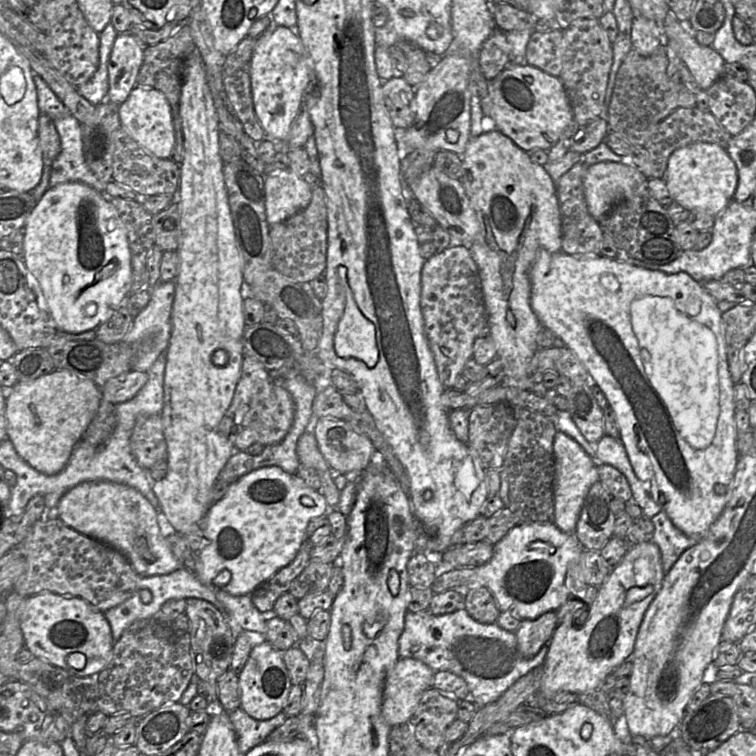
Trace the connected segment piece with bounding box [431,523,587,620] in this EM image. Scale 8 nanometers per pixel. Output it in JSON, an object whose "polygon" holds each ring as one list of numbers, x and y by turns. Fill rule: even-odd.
{"polygon":[[554,523,518,524,494,545,490,561,478,567,455,568,439,574,431,590,434,594,455,590,466,595,472,588,485,587,492,593,500,612,509,611,521,620,534,620,546,612,557,611,568,598,586,588,582,570,583,551,575,534,561,531]]}

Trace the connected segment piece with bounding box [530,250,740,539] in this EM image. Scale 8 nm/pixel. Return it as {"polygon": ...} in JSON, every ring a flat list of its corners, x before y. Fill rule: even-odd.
{"polygon":[[540,250,530,270,530,304,540,323,550,329,571,349,587,369,590,380,604,392,615,412,623,443,631,466,642,482,650,484,650,495,662,506,673,524,687,536,702,538,718,519,729,502,733,491,733,478,739,461,737,428,735,423,734,382,727,360,726,344,721,332,721,315,717,301,685,272,666,274,648,270,604,256,569,255,563,251,551,253]]}

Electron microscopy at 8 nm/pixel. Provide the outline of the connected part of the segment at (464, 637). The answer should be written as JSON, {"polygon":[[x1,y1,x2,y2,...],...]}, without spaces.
{"polygon":[[465,609,443,615,408,610,398,651,400,658,417,659,434,672,450,671,463,678,468,685,470,698,480,708,499,699,518,679,542,666,548,646,544,645,534,657,525,658,518,651,514,632,502,629,496,622,477,622]]}

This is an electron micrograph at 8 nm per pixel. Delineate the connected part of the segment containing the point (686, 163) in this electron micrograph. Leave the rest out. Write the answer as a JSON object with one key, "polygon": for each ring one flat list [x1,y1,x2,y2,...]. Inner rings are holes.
{"polygon":[[700,142,679,148,670,155,664,181,673,200,688,211,702,209,716,217,734,196,738,172,724,148,717,144]]}

